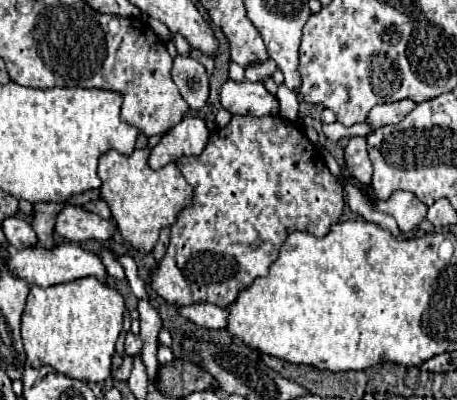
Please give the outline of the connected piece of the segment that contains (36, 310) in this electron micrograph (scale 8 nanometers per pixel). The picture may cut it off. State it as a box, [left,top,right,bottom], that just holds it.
[21,277,123,383]

